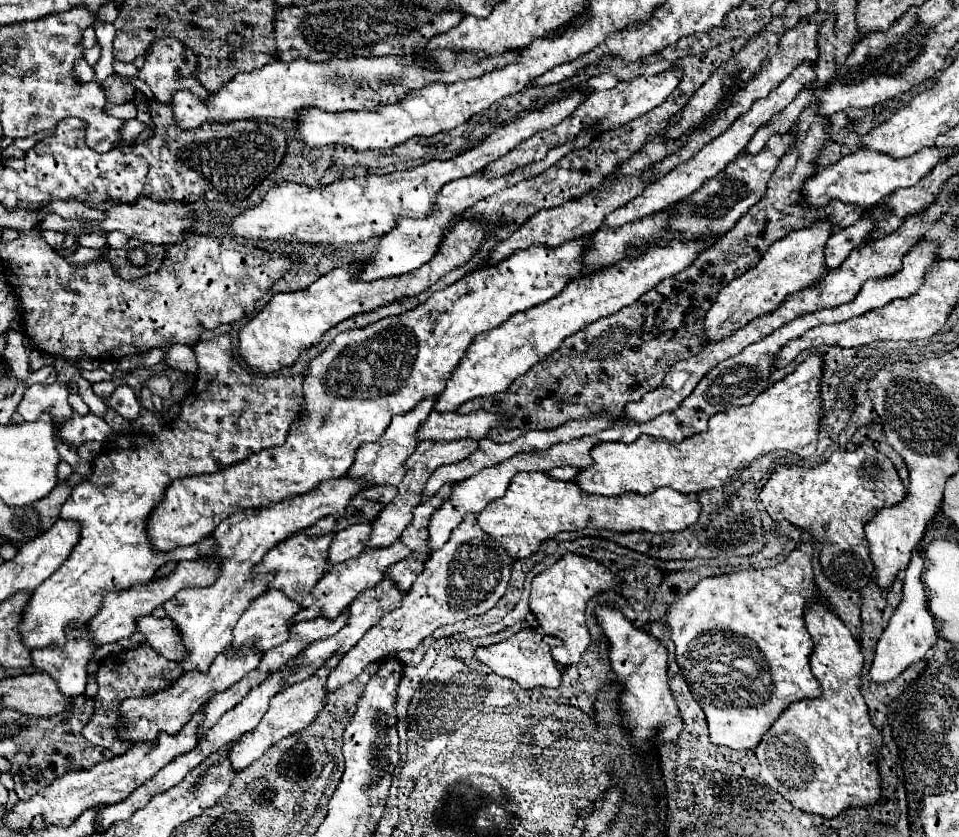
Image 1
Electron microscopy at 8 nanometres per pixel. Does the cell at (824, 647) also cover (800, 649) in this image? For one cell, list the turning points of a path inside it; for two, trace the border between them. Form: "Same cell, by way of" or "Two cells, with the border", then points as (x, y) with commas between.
Two cells, with the border (821, 687), (817, 679), (815, 679), (815, 676), (813, 675), (813, 672), (810, 668), (810, 656), (813, 650), (814, 643), (805, 625), (805, 609)

